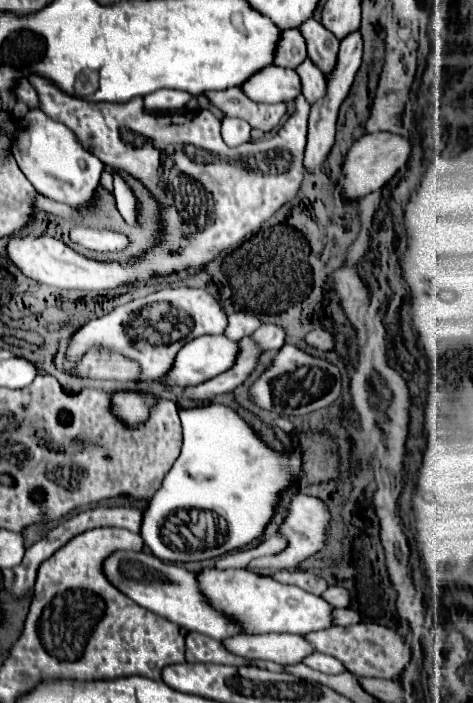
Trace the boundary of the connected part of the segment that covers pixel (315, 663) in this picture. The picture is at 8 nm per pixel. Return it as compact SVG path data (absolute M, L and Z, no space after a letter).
M314 652L314 654L306 656L304 664L314 668L314 670L320 670L324 674L342 674L342 672L346 672L346 668L344 668L344 664L340 664L340 660L336 660L332 656L326 656L326 654L320 654L320 652Z

